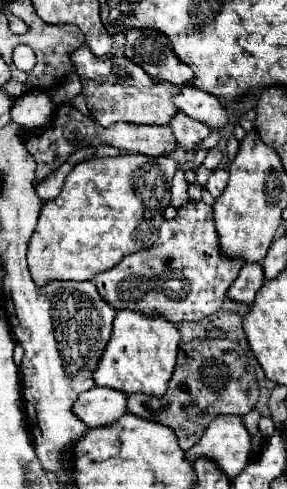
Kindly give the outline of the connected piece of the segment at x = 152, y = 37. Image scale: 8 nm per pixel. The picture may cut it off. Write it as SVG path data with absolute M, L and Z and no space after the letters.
M126 30L124 56L136 62L156 82L182 86L184 82L192 80L192 70L186 68L186 64L180 64L176 56L172 56L168 40L164 40L164 36L158 32Z

